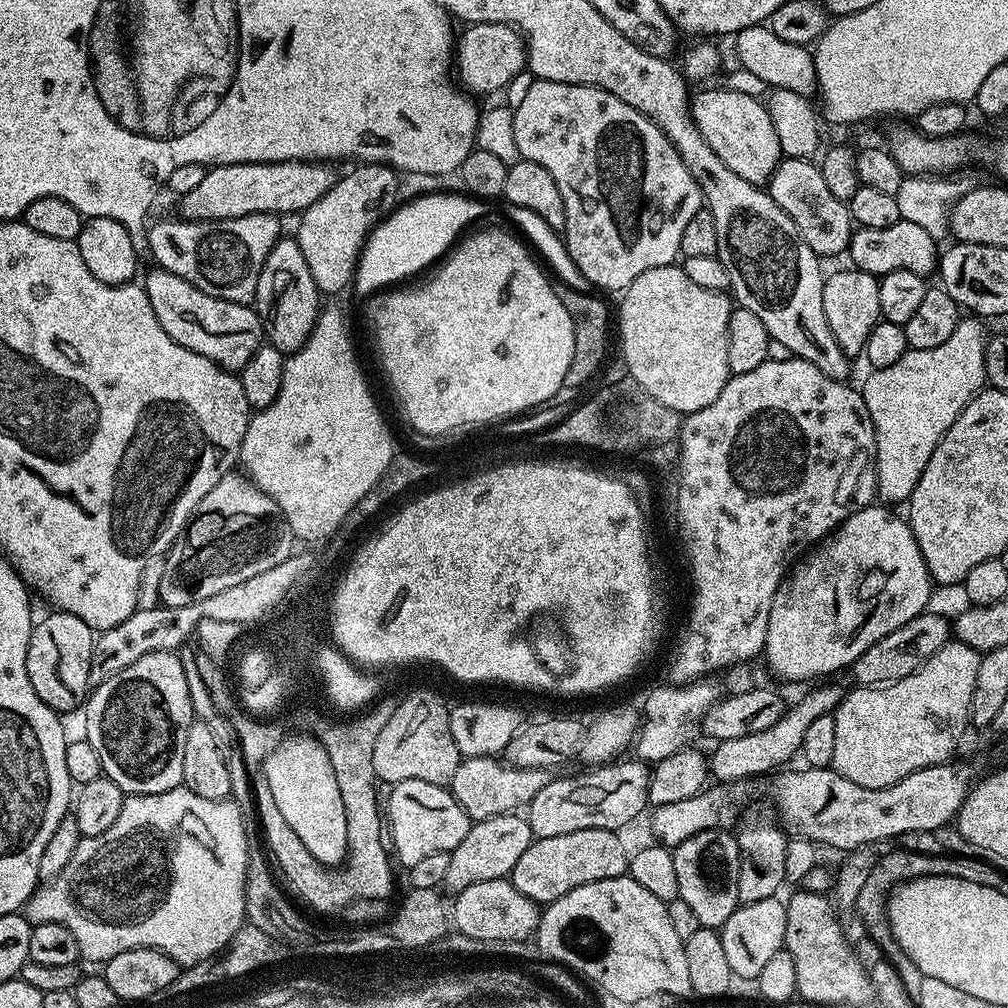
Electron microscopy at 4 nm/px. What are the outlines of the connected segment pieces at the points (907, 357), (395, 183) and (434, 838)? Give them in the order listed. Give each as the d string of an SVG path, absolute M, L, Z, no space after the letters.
M965 315L942 346L934 346L934 350L909 350L894 366L867 373L862 391L866 410L870 410L870 422L874 422L876 490L881 501L892 506L899 500L907 501L946 430L954 426L958 414L985 387L984 324L983 319Z
M366 163L353 168L356 169L345 176L343 173L336 184L330 186L330 190L326 190L318 202L314 202L314 206L298 216L300 225L294 232L294 238L321 294L340 292L353 283L356 263L369 232L398 204L396 191L400 188L401 177L396 169L386 164Z
M410 778L406 782L391 785L389 792L392 793L388 800L386 796L386 832L389 837L392 835L390 848L395 859L400 859L405 869L413 868L430 854L452 852L473 826L473 821L468 819L445 785Z

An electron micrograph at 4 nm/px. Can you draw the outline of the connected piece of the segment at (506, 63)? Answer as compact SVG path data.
M469 24L463 30L465 32L461 36L459 33L454 44L454 72L460 75L459 83L477 97L484 96L487 92L503 93L508 83L526 68L526 49L520 33L508 24Z

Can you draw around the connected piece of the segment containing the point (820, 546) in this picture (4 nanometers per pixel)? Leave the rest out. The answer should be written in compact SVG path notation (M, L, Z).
M869 506L858 510L850 518L846 518L840 523L840 527L835 529L827 538L819 541L789 571L785 580L780 583L780 589L774 594L774 602L770 606L770 622L766 626L766 642L762 653L763 659L768 659L768 664L772 667L772 672L776 676L781 676L784 680L812 680L817 678L828 678L831 672L836 672L839 668L847 669L862 654L862 650L870 650L870 646L874 646L874 642L878 642L882 638L886 638L886 634L890 634L894 630L898 630L898 626L906 626L906 622L910 622L910 618L914 618L918 613L925 611L929 607L928 599L932 596L932 588L934 589L934 581L926 562L922 558L922 550L918 550L918 542L912 533L912 527L908 525L907 519L903 515L895 516L893 509L888 506L880 506L884 508L876 508L877 506Z

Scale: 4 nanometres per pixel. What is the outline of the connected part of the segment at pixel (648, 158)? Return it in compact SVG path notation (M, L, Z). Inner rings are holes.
M533 79L526 98L514 109L512 117L520 158L538 162L558 185L566 210L563 242L592 286L623 290L632 285L638 274L677 263L682 230L702 210L702 197L698 182L686 170L686 162L682 162L678 150L674 150L653 120L601 88L537 79Z

